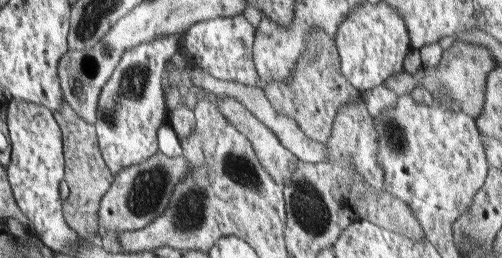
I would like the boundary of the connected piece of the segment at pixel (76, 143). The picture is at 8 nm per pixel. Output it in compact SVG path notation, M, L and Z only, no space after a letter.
M60 103L59 110L53 113L53 118L61 129L63 136L63 157L65 160L65 175L63 186L65 197L62 210L66 224L84 239L95 240L101 230L98 224L98 209L104 194L108 192L114 181L110 167L104 161L98 146L95 126L87 124L70 108L68 103Z

